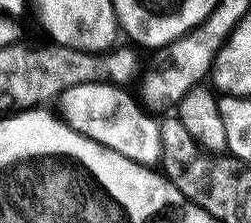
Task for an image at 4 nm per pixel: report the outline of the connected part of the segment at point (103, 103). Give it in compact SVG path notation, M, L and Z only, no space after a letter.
M104 82L81 83L77 87L69 87L57 99L58 116L73 131L117 151L117 155L125 155L125 159L133 159L133 163L158 166L161 161L161 139L159 135L159 121L136 98L127 94L126 88Z

